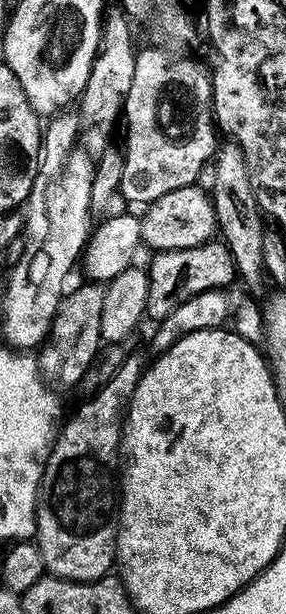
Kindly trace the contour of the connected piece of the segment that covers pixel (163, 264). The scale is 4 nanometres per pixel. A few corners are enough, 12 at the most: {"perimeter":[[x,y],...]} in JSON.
{"perimeter":[[222,241],[154,251],[146,315],[236,279]]}

